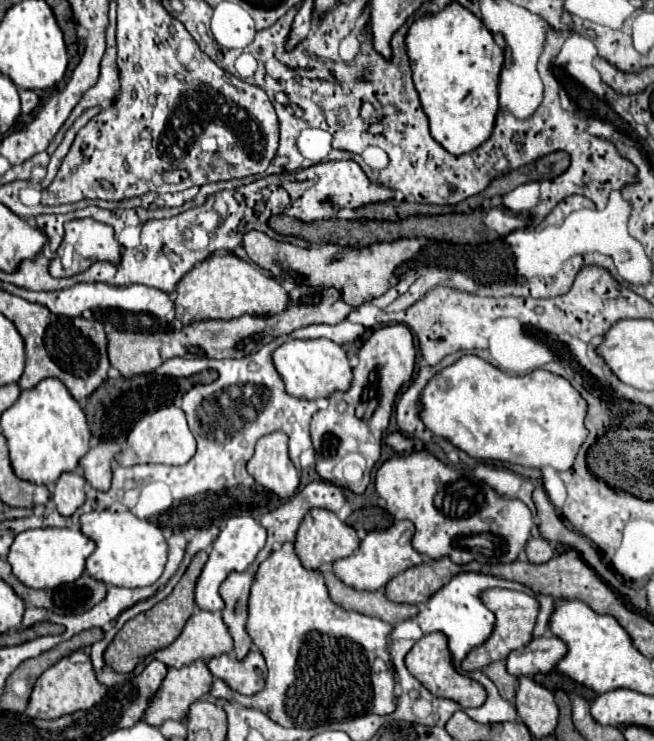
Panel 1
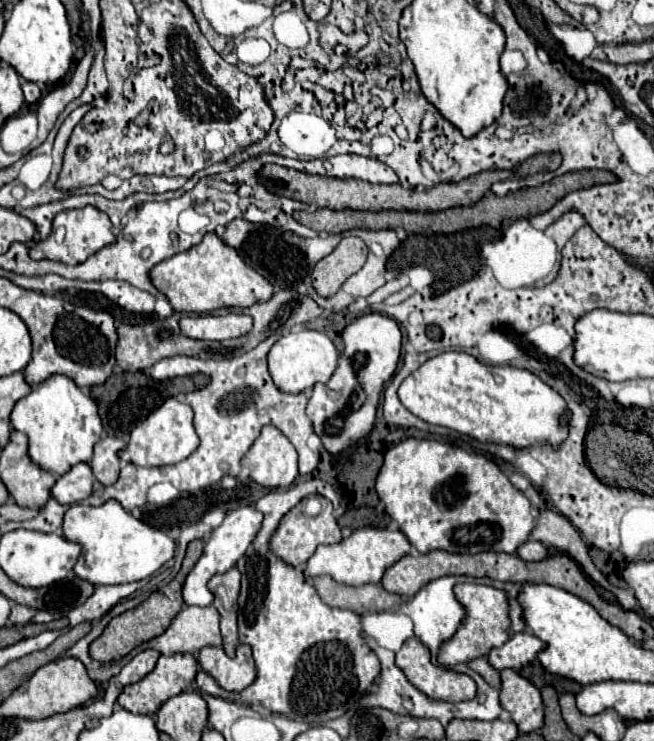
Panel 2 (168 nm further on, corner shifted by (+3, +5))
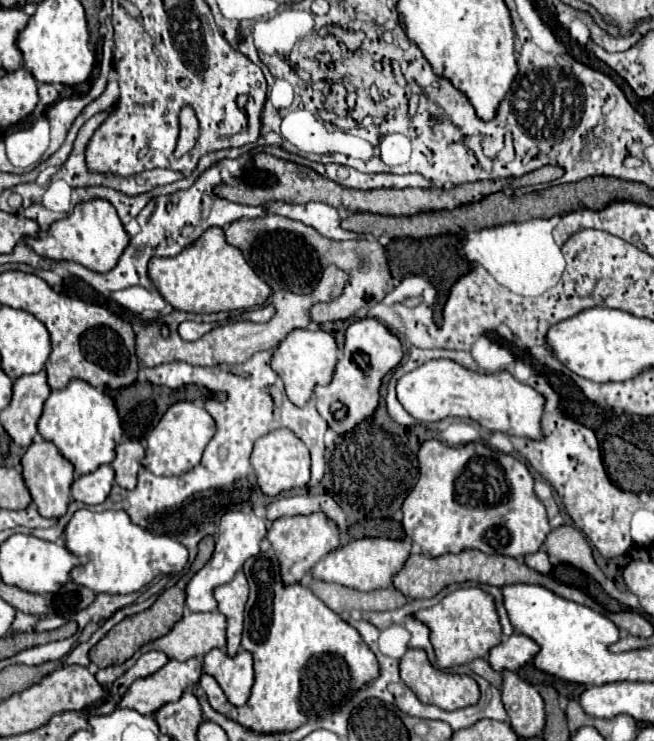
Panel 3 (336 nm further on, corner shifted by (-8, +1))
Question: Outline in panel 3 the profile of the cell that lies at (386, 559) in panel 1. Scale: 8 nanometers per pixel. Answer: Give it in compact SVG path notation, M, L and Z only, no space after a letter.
M361 538L351 540L343 548L337 548L329 552L323 560L319 560L313 566L313 578L319 578L323 582L335 582L343 584L361 592L389 588L393 582L393 574L397 574L405 560L409 558L411 544L407 540L389 540L389 538Z

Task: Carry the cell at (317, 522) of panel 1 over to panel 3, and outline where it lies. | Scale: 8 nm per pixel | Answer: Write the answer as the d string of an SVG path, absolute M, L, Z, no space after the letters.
M315 512L311 516L291 516L291 518L273 520L271 528L267 532L267 540L271 542L271 548L279 560L283 586L297 584L303 578L303 574L315 566L315 562L319 558L323 558L325 554L329 554L331 550L337 550L341 546L339 530L321 512Z

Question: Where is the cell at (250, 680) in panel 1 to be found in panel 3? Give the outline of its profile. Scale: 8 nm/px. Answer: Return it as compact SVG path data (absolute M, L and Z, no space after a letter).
M215 648L205 656L203 672L219 682L233 706L243 706L247 702L253 686L253 658L247 650L241 650L231 658Z

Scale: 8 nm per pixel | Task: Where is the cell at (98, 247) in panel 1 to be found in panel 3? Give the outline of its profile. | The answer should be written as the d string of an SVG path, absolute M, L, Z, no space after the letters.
M93 198L77 204L67 218L53 222L47 238L27 238L27 244L43 258L71 260L93 272L109 272L117 266L123 250L127 248L129 234L125 232L113 204L103 198Z

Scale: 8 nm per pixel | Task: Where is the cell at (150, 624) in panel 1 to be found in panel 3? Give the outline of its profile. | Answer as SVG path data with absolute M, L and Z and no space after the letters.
M205 536L201 542L199 542L199 554L195 558L195 562L191 564L191 570L181 578L179 584L175 584L173 588L167 588L159 598L157 602L145 610L145 612L139 612L135 616L129 616L127 620L121 620L117 626L113 626L91 650L89 650L89 660L93 664L97 664L99 668L107 668L107 666L113 666L113 664L123 664L127 658L131 658L143 644L151 642L151 640L157 640L161 636L165 636L175 622L181 620L183 616L183 610L185 610L185 584L187 580L199 570L203 568L203 564L207 564L207 560L211 558L213 554L213 548L215 548L215 540L213 536Z

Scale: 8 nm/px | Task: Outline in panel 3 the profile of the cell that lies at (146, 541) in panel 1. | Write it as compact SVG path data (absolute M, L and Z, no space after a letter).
M77 510L65 526L65 548L75 556L85 556L87 562L75 566L71 578L95 594L131 594L149 584L157 574L181 572L187 564L187 548L183 544L135 526L119 510Z

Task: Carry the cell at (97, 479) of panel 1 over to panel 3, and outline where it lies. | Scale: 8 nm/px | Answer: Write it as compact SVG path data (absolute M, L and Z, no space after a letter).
M133 438L123 439L115 452L115 460L111 462L113 470L115 470L115 482L121 486L121 488L127 488L127 490L133 490L137 486L137 472L141 468L141 460L145 456L145 450L143 446L133 440Z

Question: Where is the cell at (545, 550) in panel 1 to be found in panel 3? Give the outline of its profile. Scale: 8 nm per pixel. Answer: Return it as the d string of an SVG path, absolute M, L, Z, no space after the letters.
M539 550L539 552L535 552L535 554L527 554L527 556L525 556L525 564L527 564L531 570L539 572L539 574L549 574L549 572L551 572L549 556L547 556L543 550Z

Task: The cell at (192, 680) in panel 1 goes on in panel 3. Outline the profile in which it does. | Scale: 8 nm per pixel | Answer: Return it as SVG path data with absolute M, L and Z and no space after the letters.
M189 658L185 662L169 660L159 672L135 680L119 706L137 710L139 714L153 714L163 704L179 700L183 690L195 684L201 674L203 666L197 658Z

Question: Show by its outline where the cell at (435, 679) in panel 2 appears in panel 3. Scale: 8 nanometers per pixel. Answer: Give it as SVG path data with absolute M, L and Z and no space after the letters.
M409 648L403 654L403 658L399 660L399 670L401 670L401 680L407 684L407 688L413 690L413 694L423 704L431 704L431 706L437 706L437 708L451 712L451 710L467 708L467 706L473 706L473 704L479 702L479 686L473 678L451 674L451 672L441 672L441 670L433 668L423 650Z

